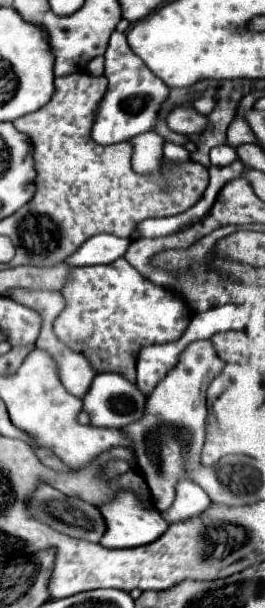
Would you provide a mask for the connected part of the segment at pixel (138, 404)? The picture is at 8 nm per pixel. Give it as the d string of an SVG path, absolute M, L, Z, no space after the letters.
M102 372L102 374L96 374L96 378L92 380L92 386L90 386L88 394L82 398L82 402L84 402L84 410L90 414L92 426L124 428L142 418L144 406L146 406L146 396L136 388L136 384L132 384L124 376L120 376L116 372Z

